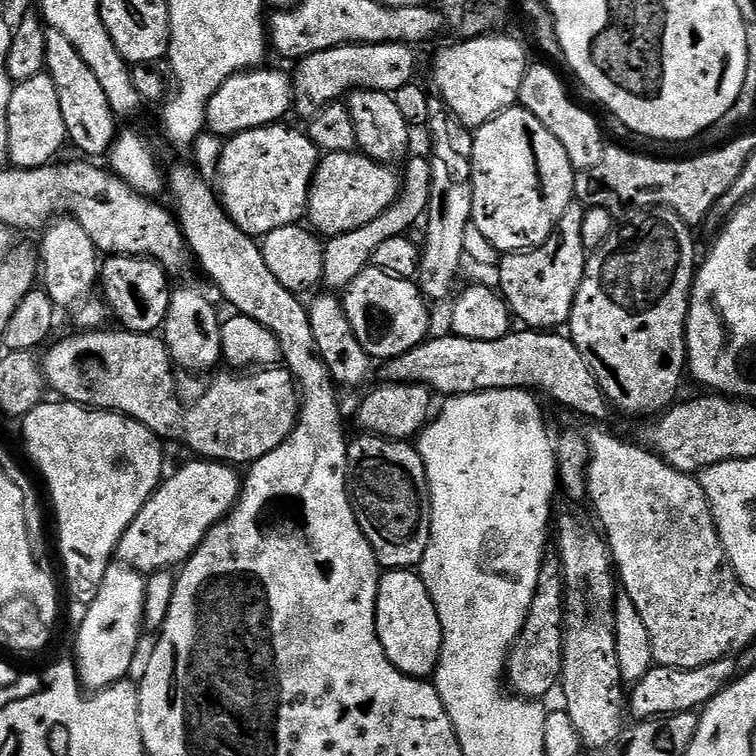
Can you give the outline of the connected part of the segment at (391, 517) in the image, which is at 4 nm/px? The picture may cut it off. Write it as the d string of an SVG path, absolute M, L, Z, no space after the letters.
M371 434L353 439L348 445L348 500L381 569L412 570L419 566L430 542L432 521L426 466L419 447Z

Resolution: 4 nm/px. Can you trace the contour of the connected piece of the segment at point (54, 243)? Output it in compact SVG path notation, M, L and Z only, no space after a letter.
M67 214L53 219L43 232L44 237L38 243L43 291L55 302L57 309L75 309L93 295L92 287L97 287L102 263L101 253L97 252L94 242L90 242L90 234L86 234L86 230L82 230L82 226L78 226L78 222Z

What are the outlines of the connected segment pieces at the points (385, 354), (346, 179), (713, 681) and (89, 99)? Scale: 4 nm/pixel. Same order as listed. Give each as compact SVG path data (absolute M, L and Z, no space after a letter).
M369 266L350 282L342 299L352 333L358 342L362 342L362 350L366 350L373 361L393 360L429 339L428 327L432 324L428 317L429 305L415 279L403 280L397 276L388 276L381 268Z
M330 152L320 157L312 179L306 220L321 237L331 238L373 222L395 202L401 177L395 167L355 152Z
M725 658L701 668L661 668L654 666L630 688L630 712L636 720L650 716L669 716L671 712L691 712L708 704L721 690L737 679L737 661Z
M48 28L44 33L46 42L46 54L44 55L44 67L50 78L54 78L54 86L58 86L58 102L62 105L62 119L66 121L66 130L71 147L85 152L85 157L107 157L112 150L112 144L118 135L118 117L112 111L110 102L106 102L106 94L98 78L90 71L90 66L82 62L82 54L70 46L70 41L58 30Z

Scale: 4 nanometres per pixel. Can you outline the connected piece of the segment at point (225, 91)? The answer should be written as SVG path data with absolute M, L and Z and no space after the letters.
M257 66L247 72L239 72L222 86L210 98L204 110L206 128L221 138L231 138L242 134L246 130L267 128L270 124L281 123L284 115L294 108L294 80L291 75L284 72L275 72L269 66Z

